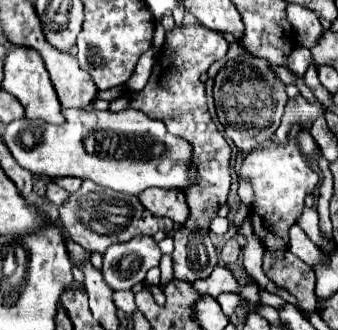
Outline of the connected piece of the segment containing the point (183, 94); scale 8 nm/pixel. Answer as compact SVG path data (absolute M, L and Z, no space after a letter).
M185 24L175 26L167 32L163 52L161 52L161 76L159 68L155 68L151 80L139 92L129 92L129 100L111 100L109 110L119 112L127 108L135 108L151 116L153 120L161 120L169 134L183 138L193 148L193 166L189 172L191 184L185 188L185 198L189 206L189 218L181 228L173 232L173 278L195 282L197 272L211 272L217 264L217 252L209 238L209 224L217 216L219 208L227 202L231 174L229 174L229 156L231 148L225 138L219 134L215 122L211 120L207 98L205 98L205 84L201 76L209 70L215 60L227 56L229 42L217 30L209 30L201 24Z

